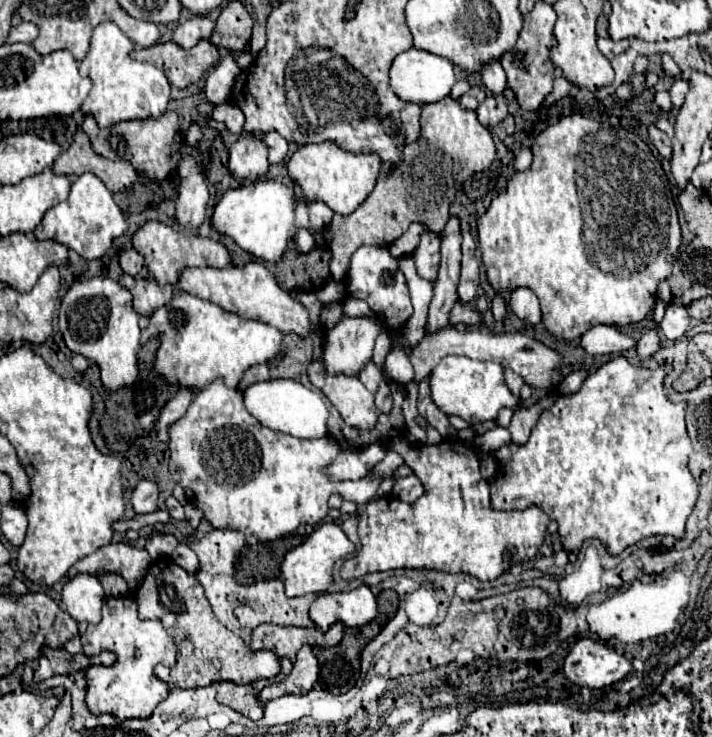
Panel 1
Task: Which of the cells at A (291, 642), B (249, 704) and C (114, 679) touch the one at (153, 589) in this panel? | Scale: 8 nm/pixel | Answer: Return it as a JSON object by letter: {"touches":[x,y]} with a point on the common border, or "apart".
{"A":{"touches":[263,649]},"B":{"touches":[235,682]},"C":{"touches":[170,637]}}

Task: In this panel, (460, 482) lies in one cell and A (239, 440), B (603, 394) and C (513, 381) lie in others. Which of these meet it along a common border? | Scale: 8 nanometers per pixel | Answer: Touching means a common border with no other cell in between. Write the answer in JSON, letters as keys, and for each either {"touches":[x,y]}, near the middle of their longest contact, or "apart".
{"A":{"touches":[398,453]},"B":{"touches":[515,509]},"C":"apart"}

